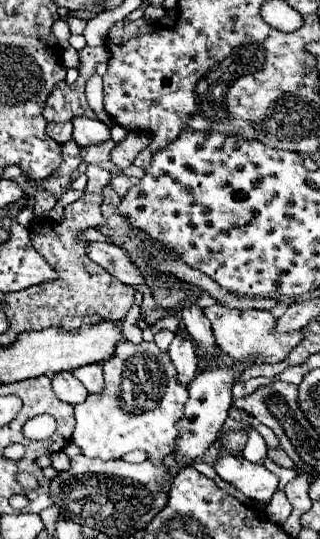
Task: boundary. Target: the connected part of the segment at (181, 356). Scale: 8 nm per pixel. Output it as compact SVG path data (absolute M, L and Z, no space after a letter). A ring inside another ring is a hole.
M175 333L175 339L169 345L169 355L179 371L179 381L189 385L195 379L195 371L197 371L197 357L195 357L195 345L183 335L183 333Z

